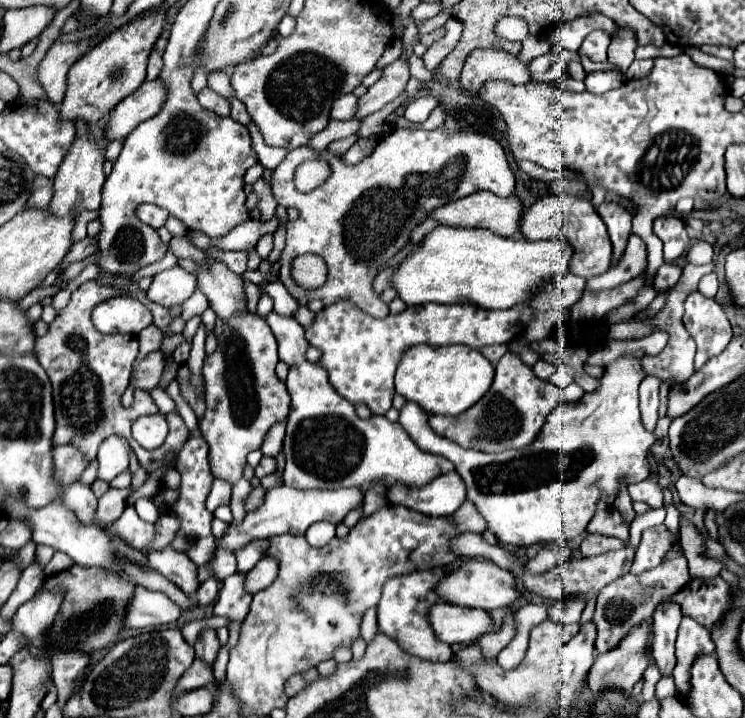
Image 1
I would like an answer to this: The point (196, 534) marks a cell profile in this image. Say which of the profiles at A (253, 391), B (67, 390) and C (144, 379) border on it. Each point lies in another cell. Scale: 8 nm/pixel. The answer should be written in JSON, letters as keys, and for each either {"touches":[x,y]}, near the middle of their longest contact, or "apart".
{"A":{"touches":[208,455]},"B":{"touches":[182,446]},"C":"apart"}

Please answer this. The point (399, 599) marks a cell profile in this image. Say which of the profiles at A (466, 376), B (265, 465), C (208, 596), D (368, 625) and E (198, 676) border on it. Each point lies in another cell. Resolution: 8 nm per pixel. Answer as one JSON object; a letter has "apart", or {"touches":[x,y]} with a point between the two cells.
{"A":"apart","B":"apart","C":"apart","D":{"touches":[377,620]},"E":"apart"}

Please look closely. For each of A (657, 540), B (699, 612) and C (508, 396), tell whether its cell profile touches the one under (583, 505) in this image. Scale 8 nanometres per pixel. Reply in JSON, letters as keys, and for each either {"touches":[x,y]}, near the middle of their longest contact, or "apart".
{"A":"apart","B":"apart","C":{"touches":[487,451]}}

